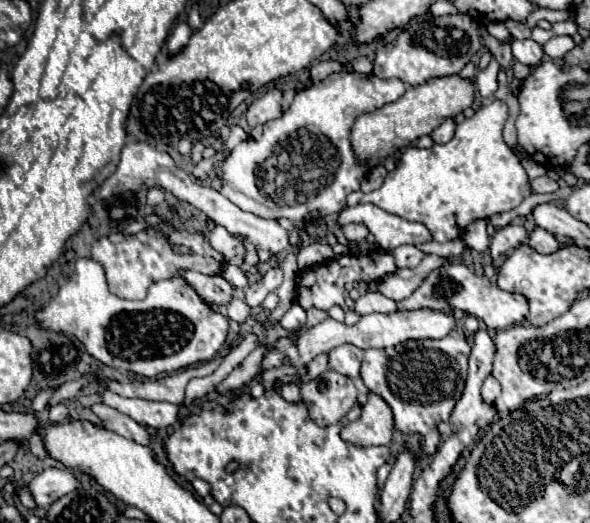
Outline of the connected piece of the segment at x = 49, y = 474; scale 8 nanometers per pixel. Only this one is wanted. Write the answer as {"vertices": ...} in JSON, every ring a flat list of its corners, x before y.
{"vertices":[[51,467,51,469,45,469,43,473,39,473,31,481,29,493,33,495,33,499,39,507,49,507,53,501,71,493,79,485,81,485,81,481,77,479,73,469,69,469,69,467]]}

